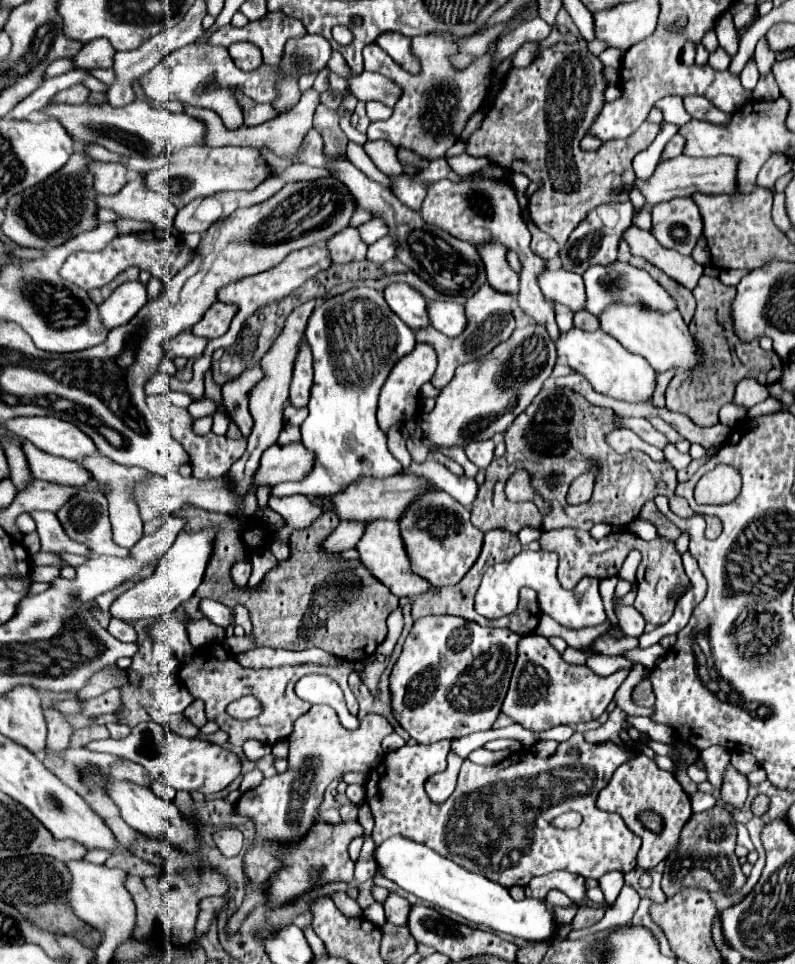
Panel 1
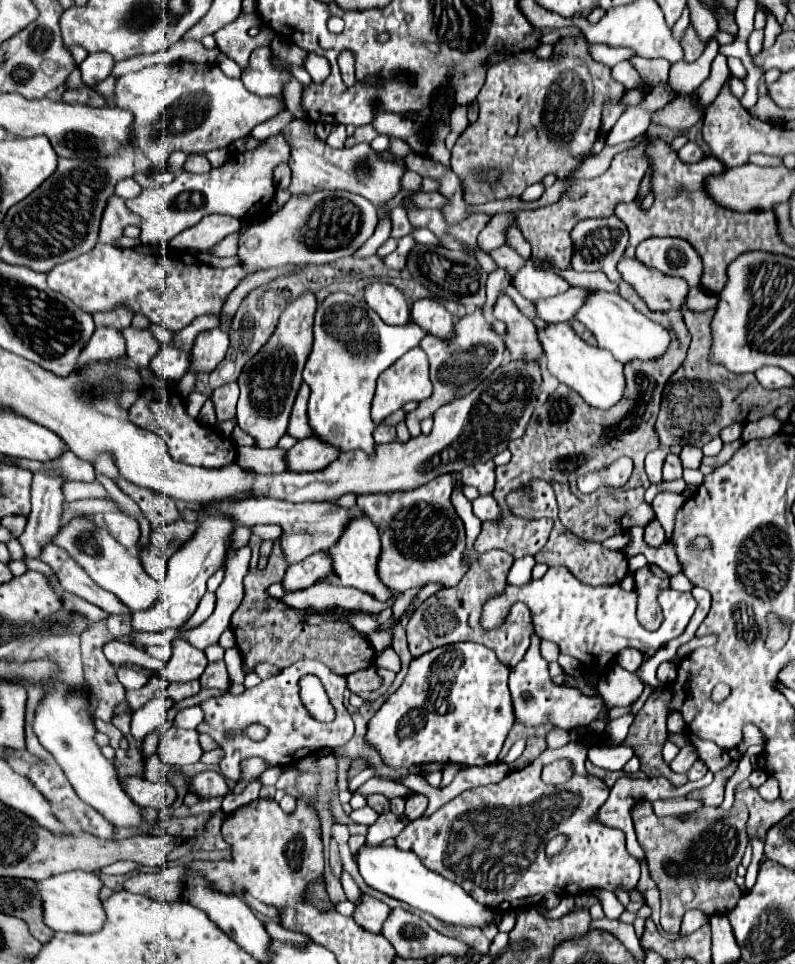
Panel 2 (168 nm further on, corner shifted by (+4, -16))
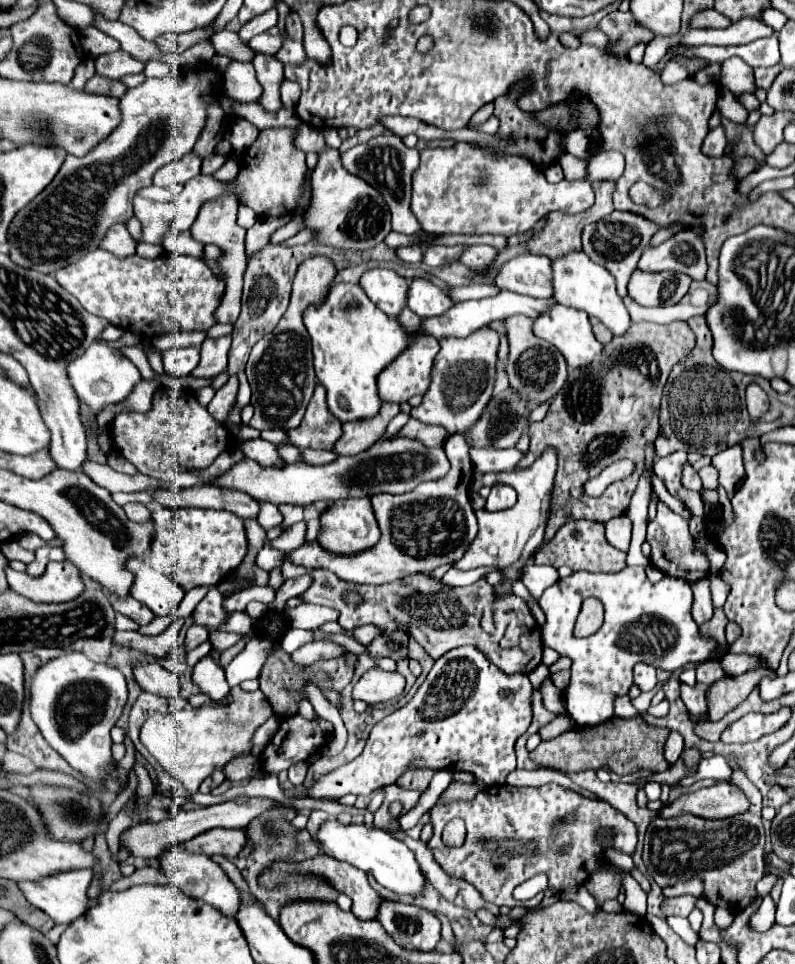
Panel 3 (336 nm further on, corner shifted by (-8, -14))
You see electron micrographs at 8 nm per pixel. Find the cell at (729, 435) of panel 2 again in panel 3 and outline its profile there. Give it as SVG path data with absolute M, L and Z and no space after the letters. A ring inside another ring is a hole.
M740 446L726 448L724 452L718 452L712 458L712 466L718 470L718 482L726 490L726 494L732 498L738 484L744 480L744 466L742 466L742 450Z

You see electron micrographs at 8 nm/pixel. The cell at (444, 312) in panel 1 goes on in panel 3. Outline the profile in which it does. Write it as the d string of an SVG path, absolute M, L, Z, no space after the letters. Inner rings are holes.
M412 278L408 282L406 304L420 318L440 316L440 314L444 314L444 310L448 310L452 306L446 292L442 288L438 288L438 286L434 286L426 278Z

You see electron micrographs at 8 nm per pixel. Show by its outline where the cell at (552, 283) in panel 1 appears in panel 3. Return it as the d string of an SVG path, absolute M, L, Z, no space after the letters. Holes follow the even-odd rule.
M520 254L504 262L494 278L500 290L526 294L532 298L552 296L552 274L546 256Z

